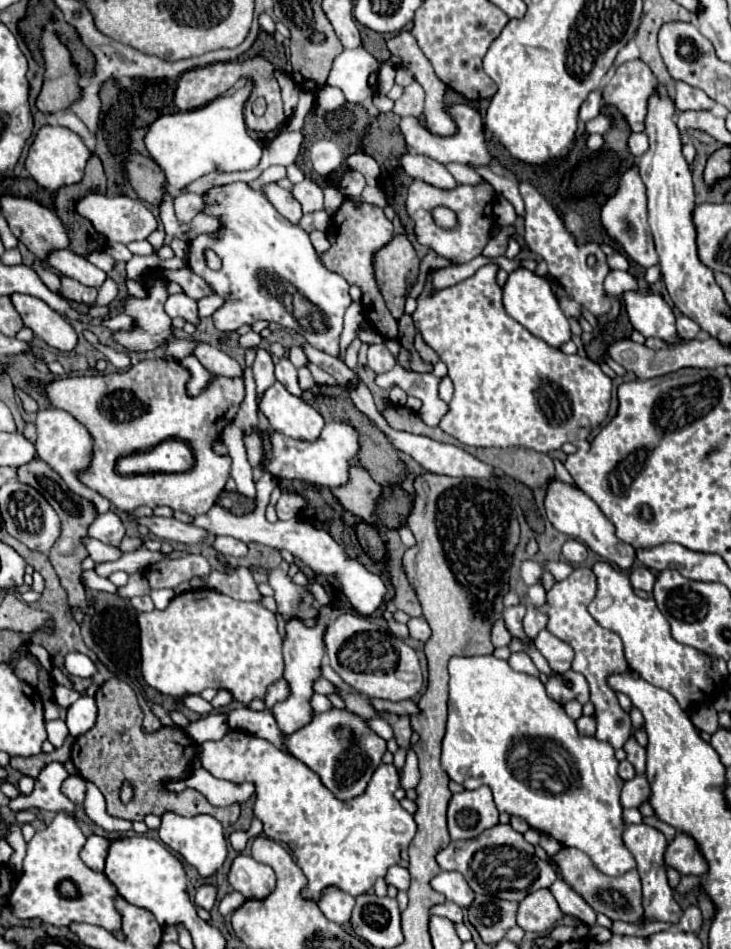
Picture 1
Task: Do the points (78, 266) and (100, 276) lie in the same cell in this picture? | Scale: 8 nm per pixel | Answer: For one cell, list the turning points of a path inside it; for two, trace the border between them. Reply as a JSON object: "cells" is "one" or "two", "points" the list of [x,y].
{"cells":"one","points":[[89,270]]}

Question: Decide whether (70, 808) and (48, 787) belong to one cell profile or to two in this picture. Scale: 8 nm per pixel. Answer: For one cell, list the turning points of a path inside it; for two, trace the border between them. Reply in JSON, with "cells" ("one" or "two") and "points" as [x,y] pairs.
{"cells":"one","points":[[57,798]]}

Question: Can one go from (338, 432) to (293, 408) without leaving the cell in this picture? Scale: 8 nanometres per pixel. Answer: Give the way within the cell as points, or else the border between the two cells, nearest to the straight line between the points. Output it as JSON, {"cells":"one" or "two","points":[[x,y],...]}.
{"cells":"two","points":[[273,431],[283,433],[284,435],[292,437],[292,439],[295,440],[314,442],[321,437],[321,432],[324,430],[325,427],[325,422]]}

